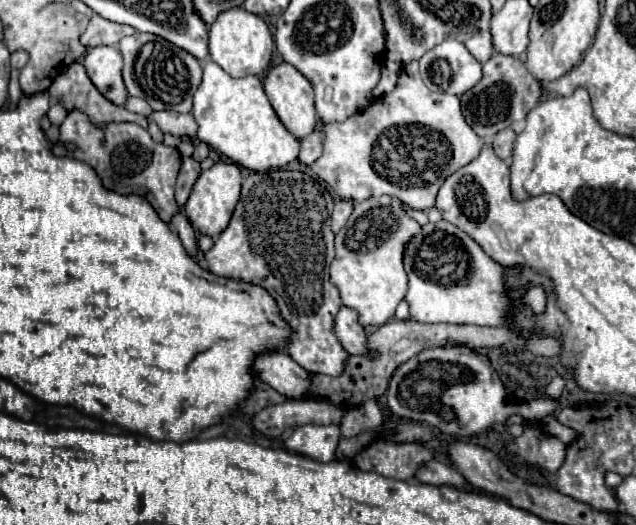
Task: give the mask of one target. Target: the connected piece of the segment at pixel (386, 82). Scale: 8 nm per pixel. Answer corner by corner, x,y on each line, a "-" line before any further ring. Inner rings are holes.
387,60
382,68
381,78
377,86
373,90
373,96
377,99
393,90
401,68
396,63

